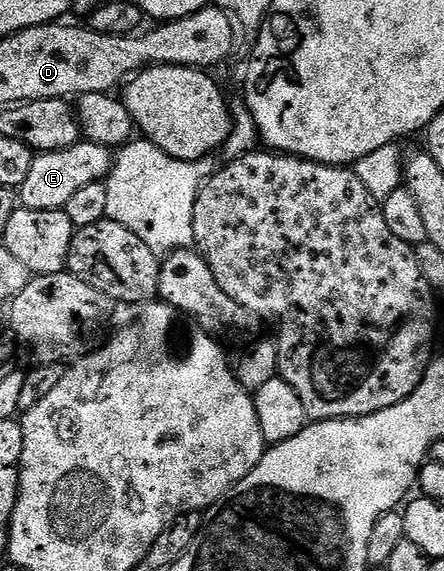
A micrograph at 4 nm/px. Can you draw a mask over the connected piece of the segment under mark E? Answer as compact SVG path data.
M81 140L70 148L45 150L37 153L30 164L26 180L18 187L18 202L26 210L62 210L66 200L74 196L86 184L107 179L112 171L114 154L109 147L96 142Z

